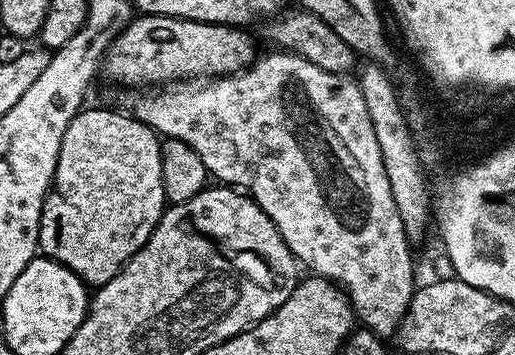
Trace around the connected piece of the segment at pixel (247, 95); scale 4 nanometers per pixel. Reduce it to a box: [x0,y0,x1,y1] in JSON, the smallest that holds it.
[131,53,415,337]

